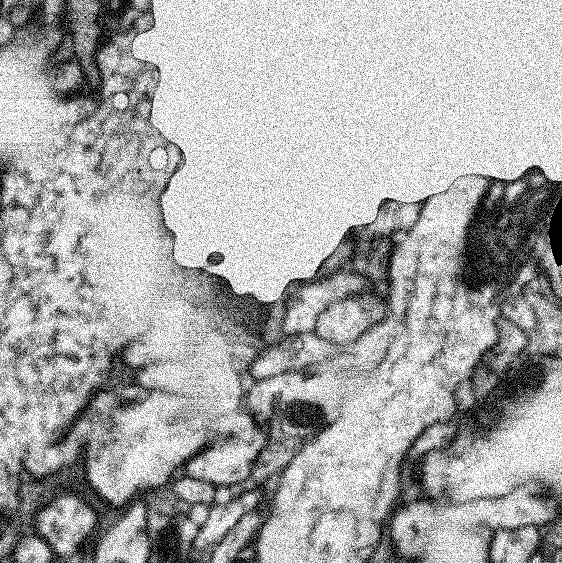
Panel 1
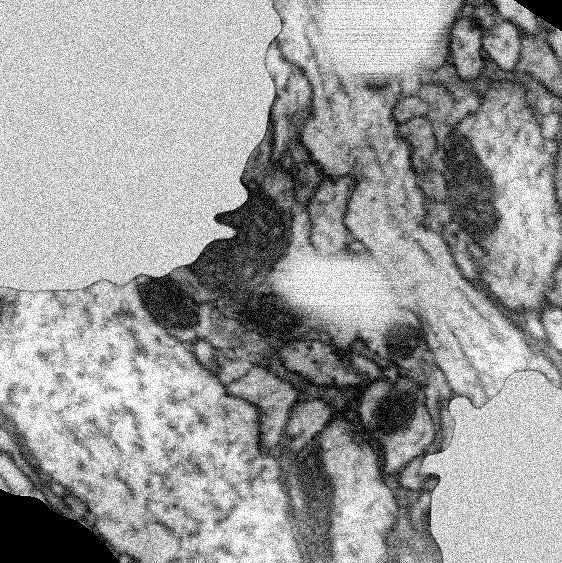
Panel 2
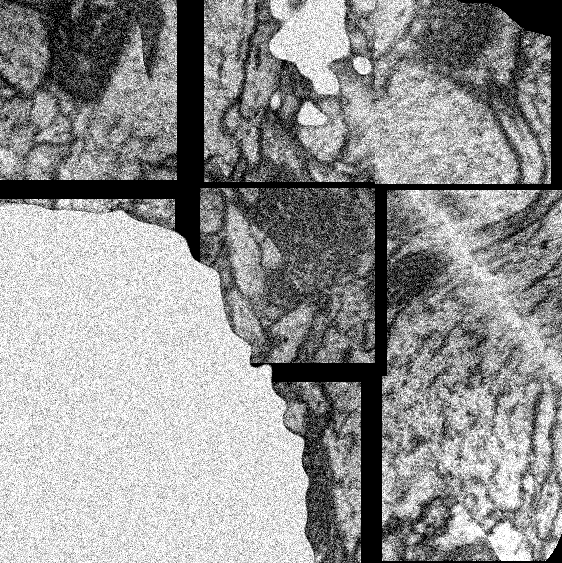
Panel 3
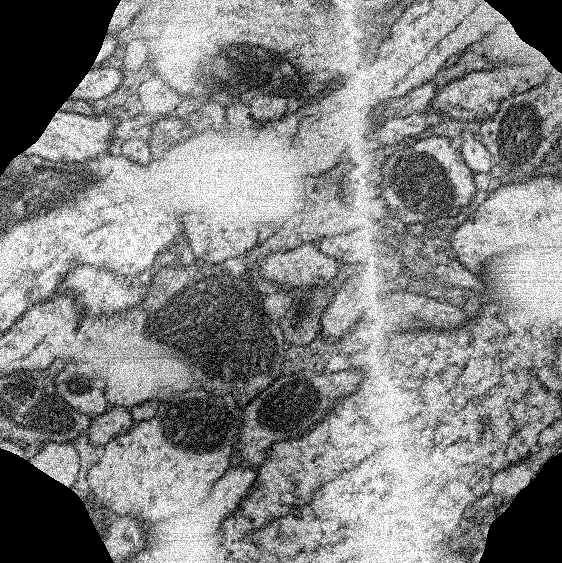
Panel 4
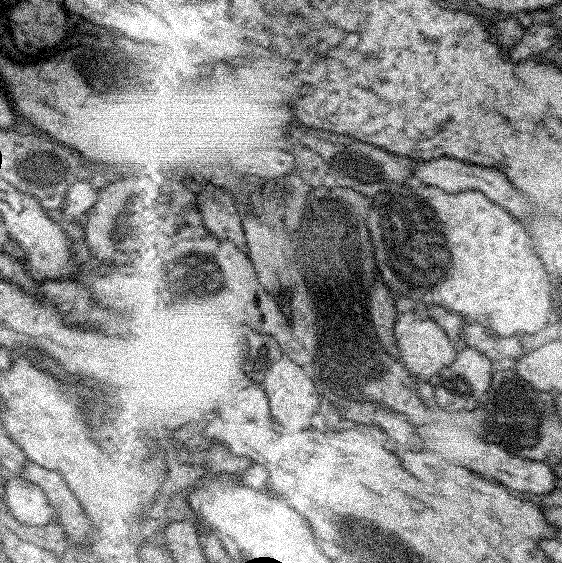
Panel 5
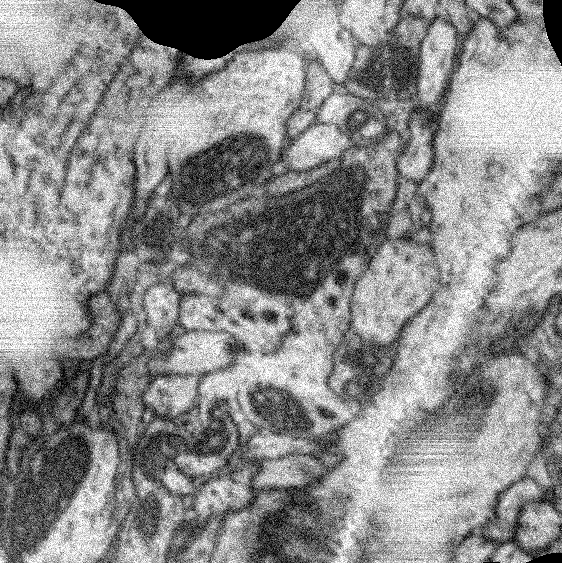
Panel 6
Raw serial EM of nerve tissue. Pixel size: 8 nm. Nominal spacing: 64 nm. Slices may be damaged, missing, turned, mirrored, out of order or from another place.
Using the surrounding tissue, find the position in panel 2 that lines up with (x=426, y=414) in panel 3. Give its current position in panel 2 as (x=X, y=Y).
(x=198, y=472)

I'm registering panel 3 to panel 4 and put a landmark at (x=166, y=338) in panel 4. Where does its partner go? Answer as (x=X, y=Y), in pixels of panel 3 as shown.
(x=295, y=176)

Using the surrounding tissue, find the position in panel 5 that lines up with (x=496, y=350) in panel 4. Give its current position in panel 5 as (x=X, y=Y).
(x=229, y=48)

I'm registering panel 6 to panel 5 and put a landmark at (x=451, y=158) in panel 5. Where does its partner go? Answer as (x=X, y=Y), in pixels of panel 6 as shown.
(x=139, y=146)

